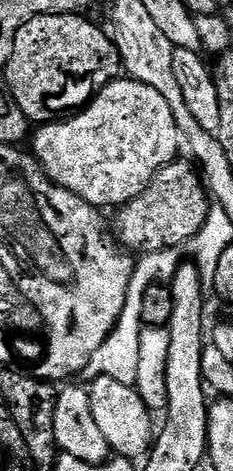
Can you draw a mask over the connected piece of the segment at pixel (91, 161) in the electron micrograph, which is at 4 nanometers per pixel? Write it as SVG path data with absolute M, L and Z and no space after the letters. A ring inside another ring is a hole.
M121 76L108 86L103 86L96 92L95 98L83 107L79 112L58 122L50 122L39 127L40 130L31 135L30 150L34 155L40 167L48 174L48 179L54 184L58 184L62 188L66 188L70 192L74 192L74 196L78 196L82 200L86 200L91 206L97 208L105 208L104 206L112 206L111 208L119 208L125 206L130 200L134 200L138 196L142 196L142 192L146 192L146 188L150 184L150 180L154 180L154 176L166 164L177 161L179 150L182 150L182 135L178 124L174 120L174 112L170 112L170 104L166 104L166 99L154 92L154 88L150 88L150 84L142 84L135 82L133 78Z

